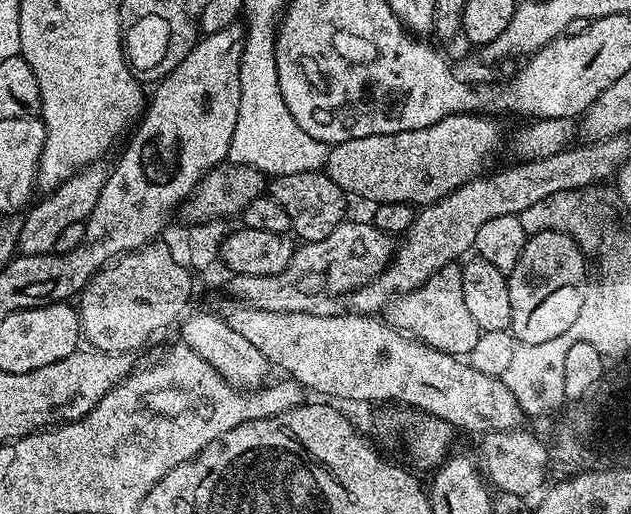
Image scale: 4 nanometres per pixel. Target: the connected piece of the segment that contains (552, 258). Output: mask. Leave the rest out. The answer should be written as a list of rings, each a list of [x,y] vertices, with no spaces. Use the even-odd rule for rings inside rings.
[[[535,232],[528,237],[523,245],[523,257],[519,260],[518,269],[514,271],[511,286],[511,326],[520,343],[545,344],[545,340],[553,340],[573,328],[573,324],[578,320],[581,298],[576,287],[574,290],[569,283],[563,281],[572,277],[572,259],[576,254],[576,243],[566,233]],[[527,278],[547,278],[551,287],[548,290],[526,290]]]

